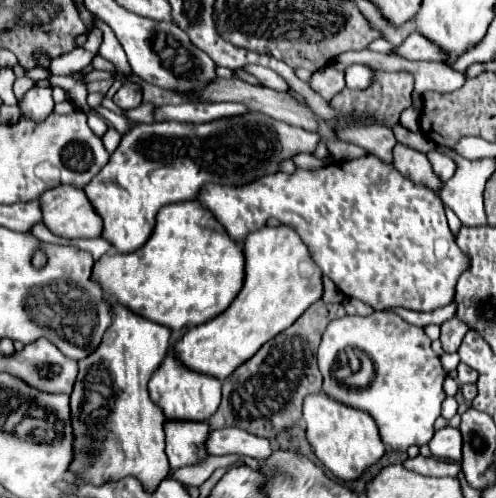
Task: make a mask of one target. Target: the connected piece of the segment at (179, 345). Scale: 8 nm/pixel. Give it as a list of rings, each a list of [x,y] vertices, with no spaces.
[[[264,226],[244,240],[246,280],[234,302],[216,318],[190,328],[174,344],[178,358],[196,372],[224,380],[258,348],[286,330],[302,312],[322,298],[322,270],[312,260],[308,246],[292,226]]]

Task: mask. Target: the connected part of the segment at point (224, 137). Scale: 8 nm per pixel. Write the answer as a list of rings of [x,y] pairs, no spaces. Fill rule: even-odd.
[[[246,112],[240,116],[230,116],[206,124],[186,124],[186,122],[162,122],[162,124],[140,124],[134,126],[128,134],[122,136],[120,146],[110,156],[110,162],[104,170],[92,178],[84,188],[92,206],[104,220],[102,236],[112,242],[118,252],[138,250],[154,230],[156,214],[162,206],[194,200],[204,184],[226,184],[226,186],[244,186],[264,178],[266,174],[280,172],[282,160],[292,160],[300,152],[312,154],[318,146],[320,136],[288,122],[274,120],[266,114]]]

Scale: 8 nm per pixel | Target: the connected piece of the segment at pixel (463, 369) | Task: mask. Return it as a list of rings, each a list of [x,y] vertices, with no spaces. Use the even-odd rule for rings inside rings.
[[[460,364],[458,366],[458,384],[460,386],[464,386],[464,384],[474,384],[476,382],[476,374],[474,374],[474,370],[470,370],[468,366],[464,366],[464,364]]]

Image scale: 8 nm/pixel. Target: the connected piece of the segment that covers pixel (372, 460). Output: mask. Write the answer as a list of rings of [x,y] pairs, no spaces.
[[[324,392],[308,394],[304,398],[304,422],[306,422],[306,438],[314,450],[314,454],[324,462],[324,466],[342,480],[356,480],[364,472],[364,468],[376,464],[384,454],[384,444],[380,440],[380,430],[370,418],[370,414],[338,404],[330,400]]]

